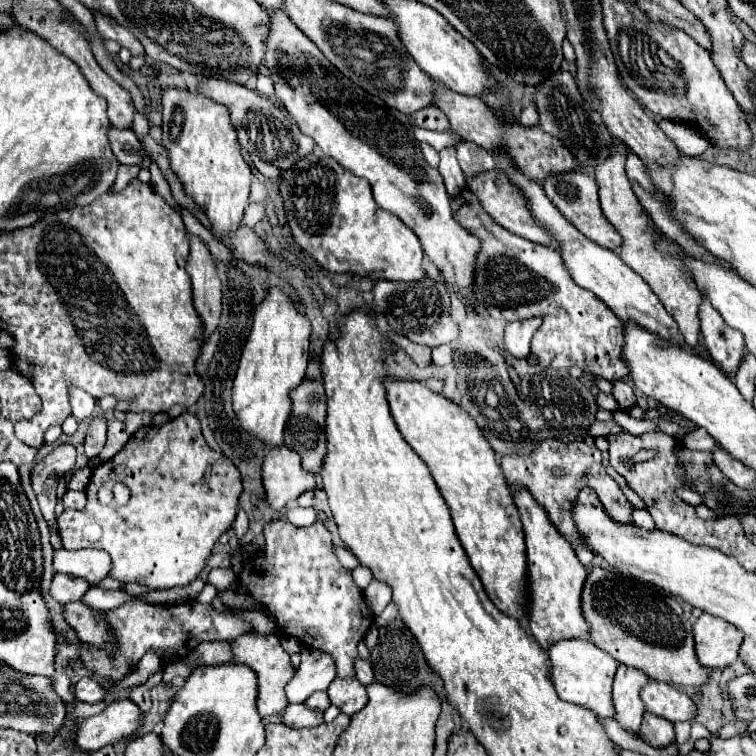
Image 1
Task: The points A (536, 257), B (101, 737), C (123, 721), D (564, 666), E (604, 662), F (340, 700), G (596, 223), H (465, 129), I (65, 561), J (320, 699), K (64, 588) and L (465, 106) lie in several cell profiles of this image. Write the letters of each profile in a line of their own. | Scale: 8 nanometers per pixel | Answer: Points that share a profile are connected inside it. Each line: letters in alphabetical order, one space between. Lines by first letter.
A
B C
D E
F
G
H L
I
J
K

